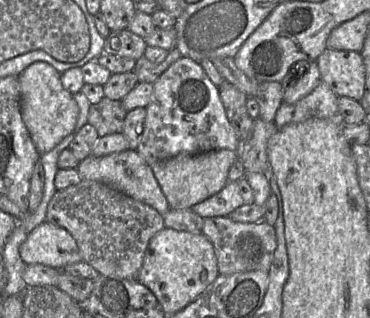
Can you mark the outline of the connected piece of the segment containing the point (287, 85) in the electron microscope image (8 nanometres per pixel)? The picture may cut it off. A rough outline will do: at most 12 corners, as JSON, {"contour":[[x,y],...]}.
{"contour":[[316,61],[294,63],[282,79],[294,104],[322,82]]}

